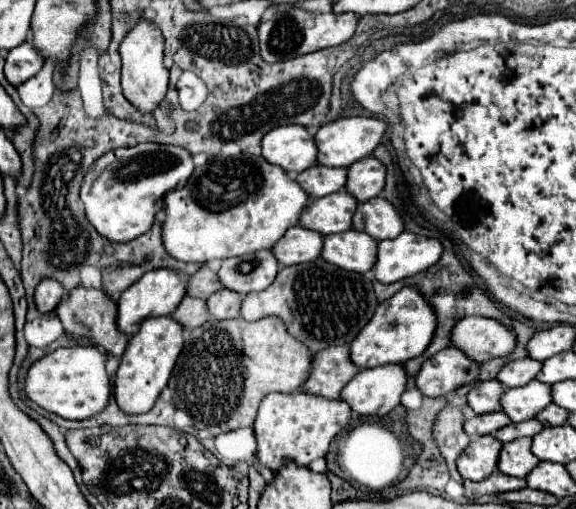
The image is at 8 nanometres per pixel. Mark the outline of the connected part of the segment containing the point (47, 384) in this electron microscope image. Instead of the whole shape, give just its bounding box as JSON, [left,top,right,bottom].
[25,345,111,419]

